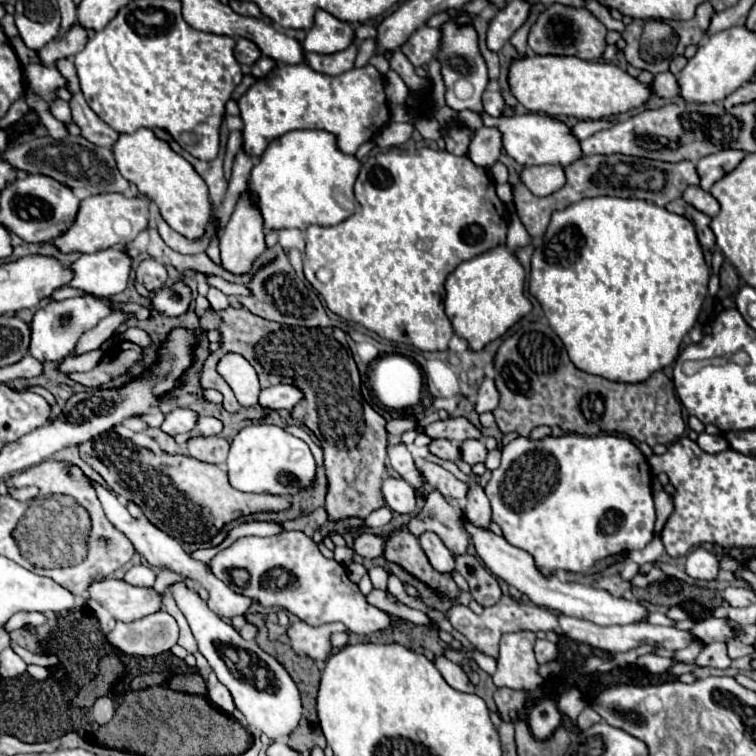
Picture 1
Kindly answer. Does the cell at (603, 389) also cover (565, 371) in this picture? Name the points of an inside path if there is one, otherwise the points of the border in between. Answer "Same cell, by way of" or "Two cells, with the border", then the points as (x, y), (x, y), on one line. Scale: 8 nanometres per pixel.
Same cell, by way of (583, 385)

